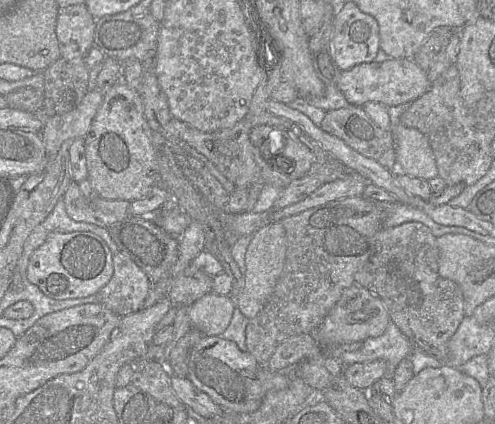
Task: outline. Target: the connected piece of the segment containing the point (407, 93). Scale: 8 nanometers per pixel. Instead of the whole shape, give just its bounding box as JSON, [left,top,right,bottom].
[336,59,431,107]

